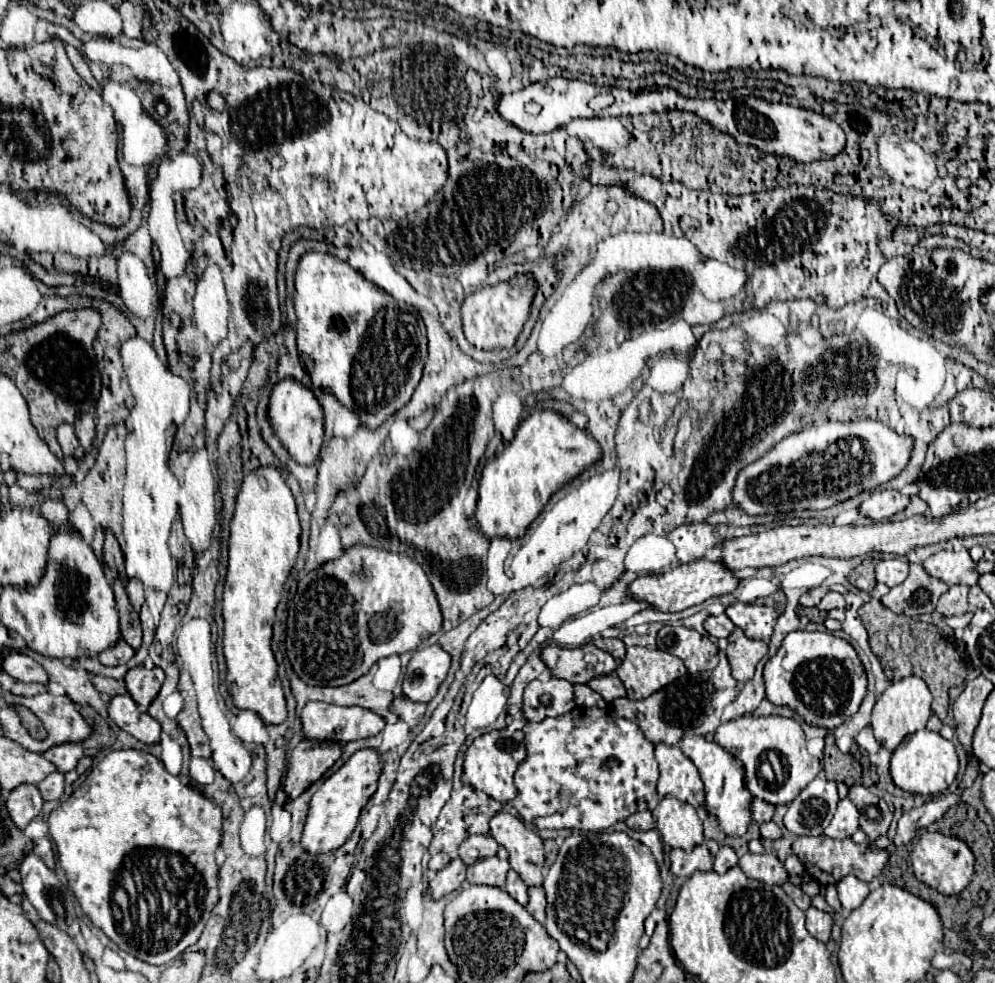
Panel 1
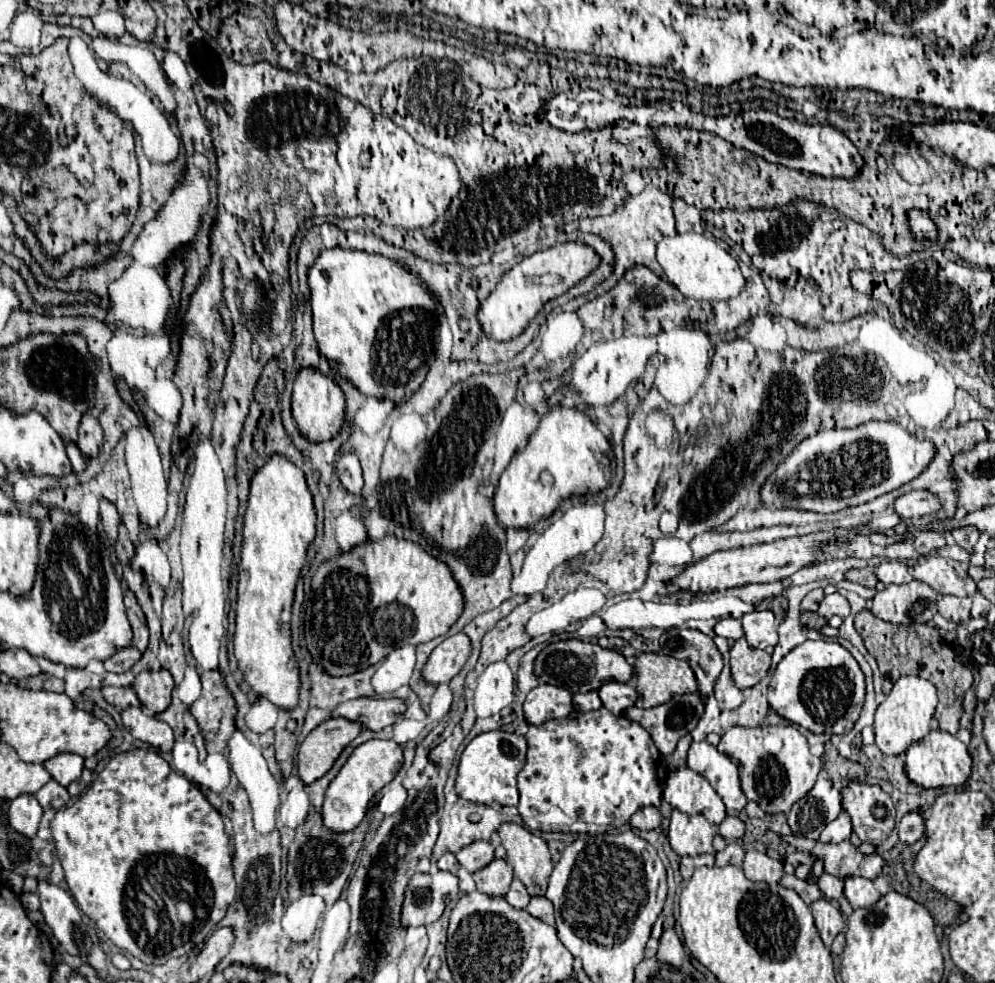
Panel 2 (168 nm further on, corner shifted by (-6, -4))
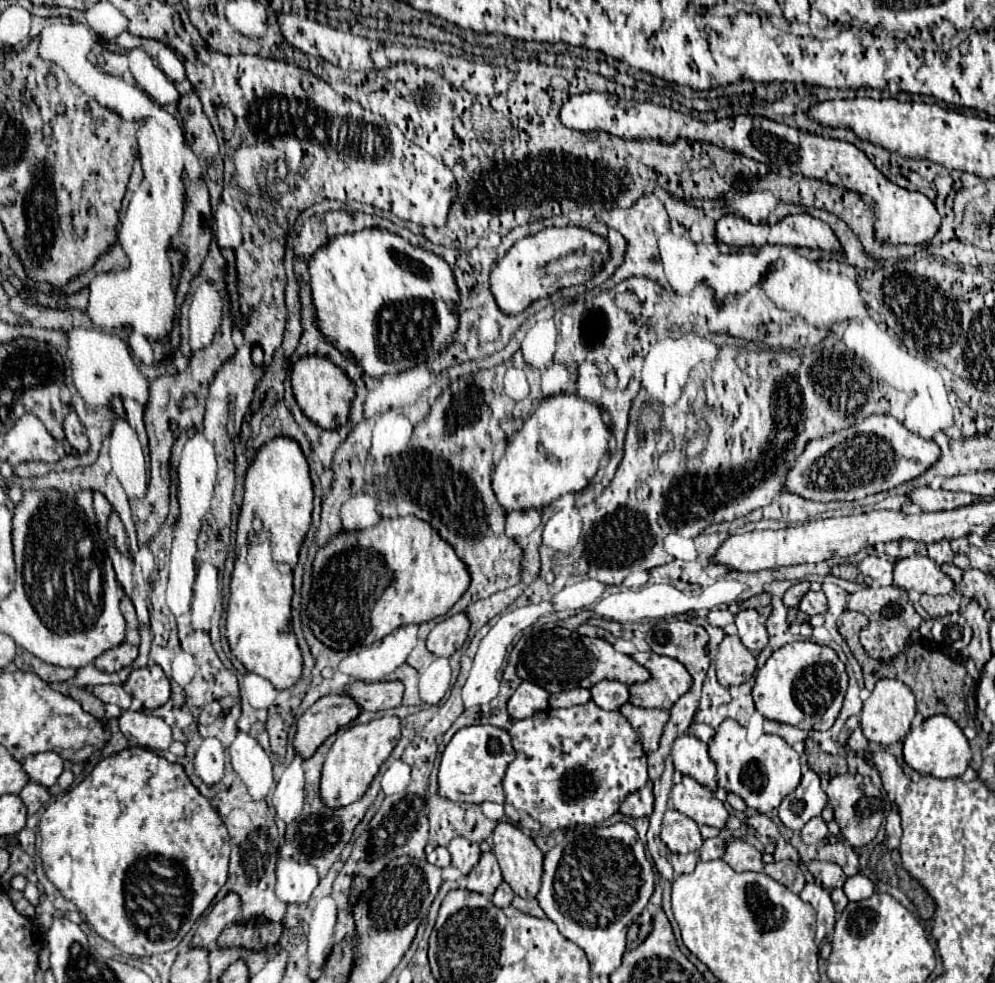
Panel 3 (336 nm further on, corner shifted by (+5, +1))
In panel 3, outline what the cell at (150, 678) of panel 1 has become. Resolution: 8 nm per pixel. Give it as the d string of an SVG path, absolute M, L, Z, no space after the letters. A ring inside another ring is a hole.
M149 665L143 669L131 671L127 683L123 685L127 693L131 693L135 699L139 699L142 704L133 699L130 710L139 711L145 709L157 709L163 703L169 701L171 695L171 685L159 665Z

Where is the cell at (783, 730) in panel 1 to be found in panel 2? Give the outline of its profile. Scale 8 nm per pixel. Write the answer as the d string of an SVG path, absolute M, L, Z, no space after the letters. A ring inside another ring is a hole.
M792 724L758 728L732 726L724 732L718 750L738 764L740 782L746 798L754 800L768 814L786 814L794 802L798 802L812 790L822 768L820 758L814 758L810 754L808 740Z

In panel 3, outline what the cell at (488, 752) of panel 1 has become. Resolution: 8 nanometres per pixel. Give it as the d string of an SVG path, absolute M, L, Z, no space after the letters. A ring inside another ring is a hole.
M471 725L459 729L443 751L439 765L439 795L457 803L503 803L503 777L507 765L515 759L511 735L493 725Z

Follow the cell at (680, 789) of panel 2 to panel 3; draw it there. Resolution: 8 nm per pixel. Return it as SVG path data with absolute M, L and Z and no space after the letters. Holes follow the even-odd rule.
M683 777L683 781L673 787L671 795L675 809L691 817L699 827L709 825L723 829L729 821L729 811L725 805L707 787L691 777Z

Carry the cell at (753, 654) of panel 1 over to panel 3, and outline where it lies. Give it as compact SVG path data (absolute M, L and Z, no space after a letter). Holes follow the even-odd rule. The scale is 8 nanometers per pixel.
M725 635L715 657L717 679L723 687L741 685L755 673L755 655L741 643L737 635Z

